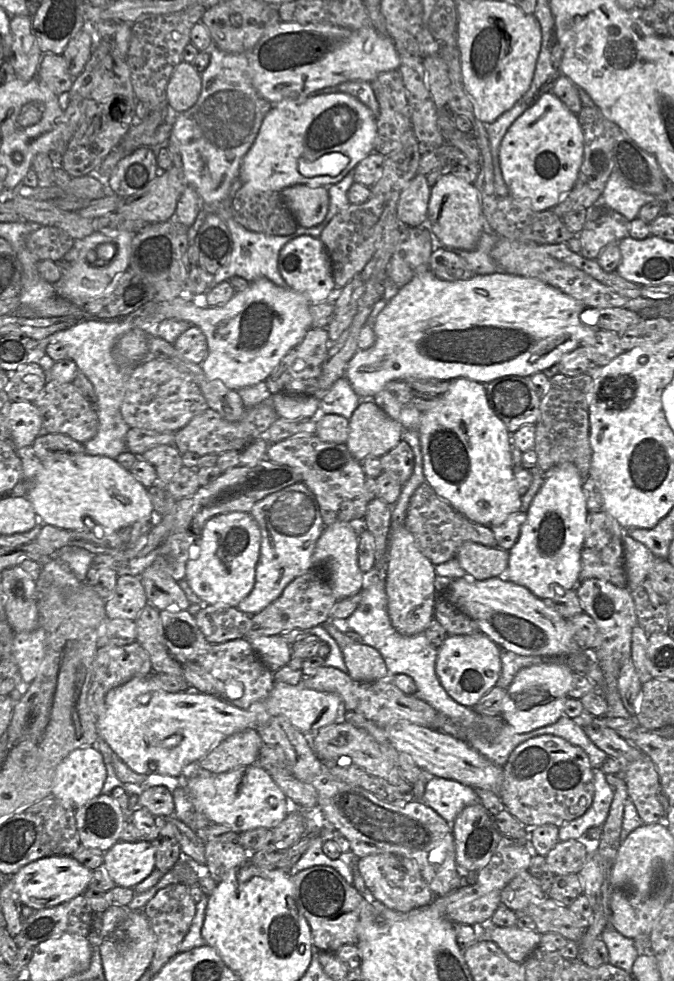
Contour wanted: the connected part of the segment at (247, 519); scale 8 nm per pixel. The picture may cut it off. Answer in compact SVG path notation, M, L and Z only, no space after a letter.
M234 512L209 519L191 546L185 580L206 605L236 608L252 591L259 559L261 533L249 513Z

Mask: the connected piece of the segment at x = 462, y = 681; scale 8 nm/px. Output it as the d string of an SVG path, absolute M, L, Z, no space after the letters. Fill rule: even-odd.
M485 634L447 636L437 650L436 674L448 695L457 703L472 708L493 687L501 672L501 649Z

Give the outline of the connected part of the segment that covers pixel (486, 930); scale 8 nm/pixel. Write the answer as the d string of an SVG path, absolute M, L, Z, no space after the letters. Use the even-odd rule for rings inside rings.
M491 921L480 925L474 924L478 939L492 941L516 963L523 963L540 945L541 934L536 931L522 930L516 926L498 927Z

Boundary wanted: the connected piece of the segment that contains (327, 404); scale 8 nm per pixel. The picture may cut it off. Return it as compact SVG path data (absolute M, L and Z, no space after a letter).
M343 377L319 400L318 414L341 415L350 420L362 399L354 392L349 381Z

